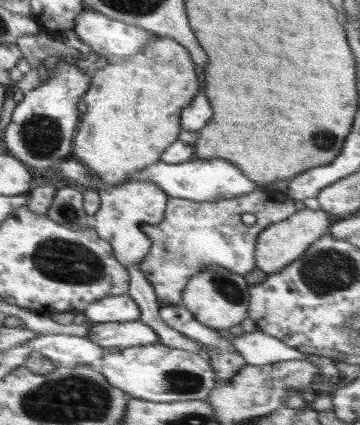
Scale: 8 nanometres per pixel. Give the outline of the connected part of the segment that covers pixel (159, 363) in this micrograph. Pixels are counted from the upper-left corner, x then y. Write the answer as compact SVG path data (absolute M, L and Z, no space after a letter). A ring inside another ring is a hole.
M161 342L126 347L113 354L105 351L96 368L113 387L125 390L131 398L157 403L205 400L218 386L209 358L202 354L175 349Z

